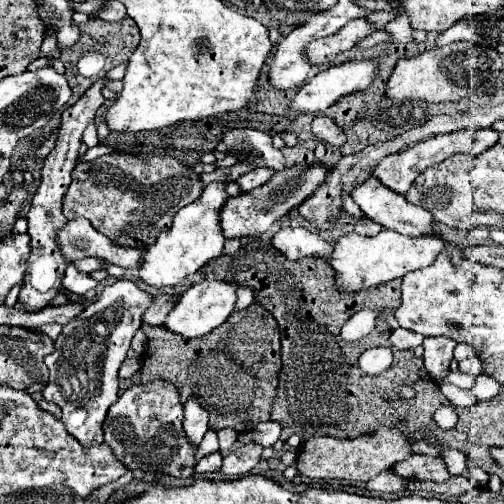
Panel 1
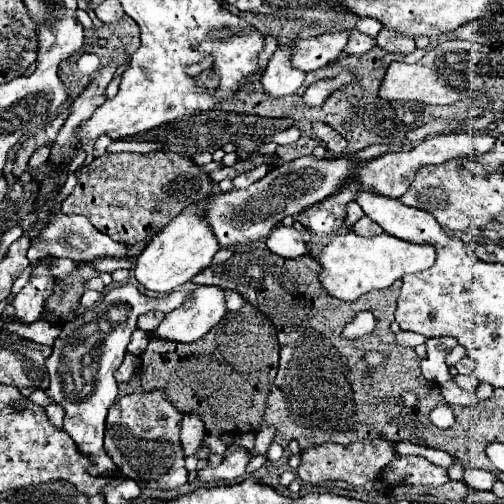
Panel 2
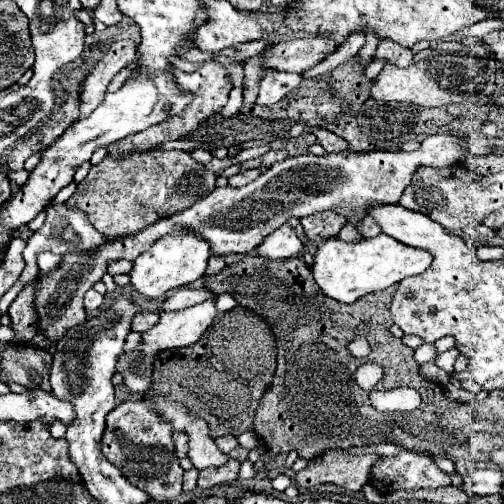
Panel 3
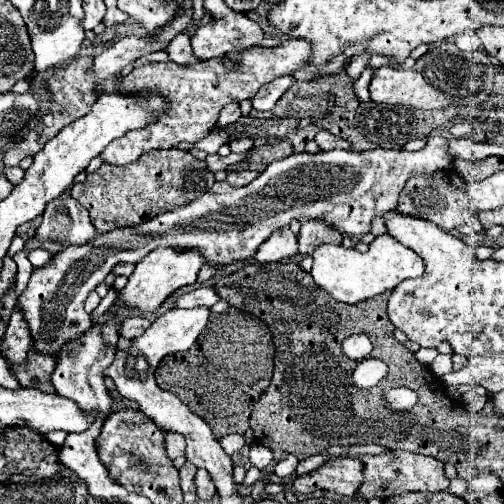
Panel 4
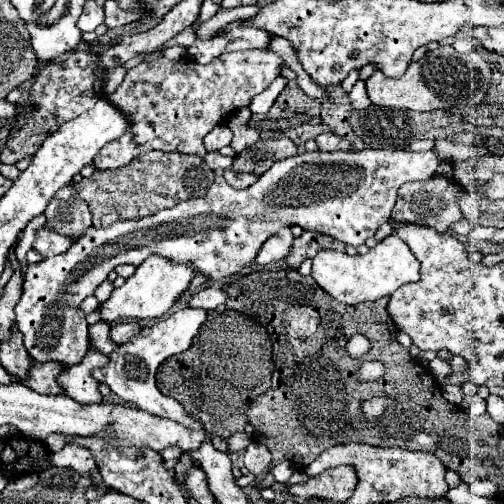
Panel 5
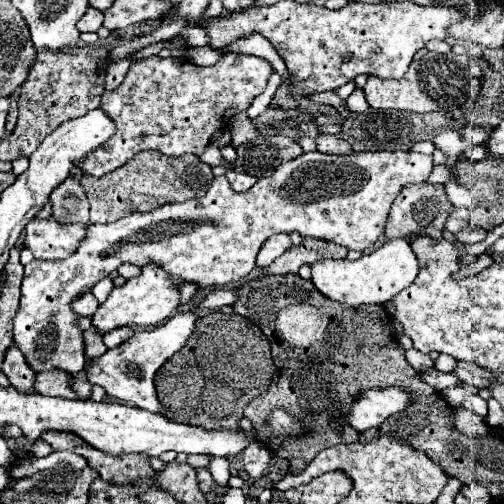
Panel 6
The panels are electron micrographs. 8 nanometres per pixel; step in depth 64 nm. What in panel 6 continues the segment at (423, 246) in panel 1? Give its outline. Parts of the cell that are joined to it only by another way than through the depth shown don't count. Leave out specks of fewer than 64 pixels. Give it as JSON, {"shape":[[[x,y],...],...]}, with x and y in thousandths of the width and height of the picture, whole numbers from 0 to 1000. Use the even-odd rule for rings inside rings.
{"shape":[[[782,472],[770,476],[762,488],[746,492],[734,504],[718,504],[710,516],[659,516],[635,512],[619,528],[619,560],[623,567],[655,595],[671,595],[690,607],[710,603],[762,603],[786,579],[810,571],[829,548],[829,516],[806,476]]]}

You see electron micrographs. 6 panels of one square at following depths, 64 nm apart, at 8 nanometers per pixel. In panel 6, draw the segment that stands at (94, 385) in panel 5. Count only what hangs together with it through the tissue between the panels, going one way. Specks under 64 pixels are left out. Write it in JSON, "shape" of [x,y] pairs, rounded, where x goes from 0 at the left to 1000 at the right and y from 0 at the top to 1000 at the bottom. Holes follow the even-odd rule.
{"shape":[[[159,734],[159,738],[143,742],[139,750],[143,750],[143,774],[147,774],[147,782],[151,782],[159,794],[179,794],[183,762],[179,762],[175,750],[171,750],[171,734]]]}

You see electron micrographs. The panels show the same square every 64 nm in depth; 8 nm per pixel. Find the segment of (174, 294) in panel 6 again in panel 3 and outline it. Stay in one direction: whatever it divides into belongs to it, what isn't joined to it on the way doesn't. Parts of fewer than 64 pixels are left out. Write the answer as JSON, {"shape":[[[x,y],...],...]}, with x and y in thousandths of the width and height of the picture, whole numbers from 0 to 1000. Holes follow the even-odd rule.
{"shape":[[[349,452],[333,468],[310,476],[290,500],[282,500],[270,512],[266,532],[258,540],[258,560],[262,560],[270,579],[310,595],[341,571],[357,571],[357,567],[369,567],[369,563],[401,552],[409,540],[417,508],[421,508],[421,496],[417,496],[413,476],[405,476],[385,456]]]}

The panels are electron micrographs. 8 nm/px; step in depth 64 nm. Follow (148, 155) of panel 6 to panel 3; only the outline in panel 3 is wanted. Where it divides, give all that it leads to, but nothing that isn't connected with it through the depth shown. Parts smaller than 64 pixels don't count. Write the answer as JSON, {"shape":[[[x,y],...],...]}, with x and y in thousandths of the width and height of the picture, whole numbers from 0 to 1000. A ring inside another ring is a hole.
{"shape":[[[298,298],[286,306],[258,306],[258,310],[210,310],[198,325],[183,329],[175,349],[155,365],[151,381],[139,389],[135,405],[167,417],[175,425],[175,437],[187,444],[187,452],[230,476],[242,468],[262,468],[310,440],[317,440],[329,429],[345,429],[369,413],[377,413],[389,397],[405,393],[429,373],[429,345],[409,337],[397,321],[389,321],[373,302],[361,298]]]}

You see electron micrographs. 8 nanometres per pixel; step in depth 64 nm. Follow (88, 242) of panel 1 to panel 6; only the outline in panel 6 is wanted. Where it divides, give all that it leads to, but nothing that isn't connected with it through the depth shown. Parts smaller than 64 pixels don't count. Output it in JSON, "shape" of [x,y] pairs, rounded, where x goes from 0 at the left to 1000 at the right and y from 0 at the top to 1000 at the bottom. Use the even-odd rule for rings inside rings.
{"shape":[[[135,353],[99,389],[103,433],[123,444],[175,444],[175,397],[155,357]]]}

